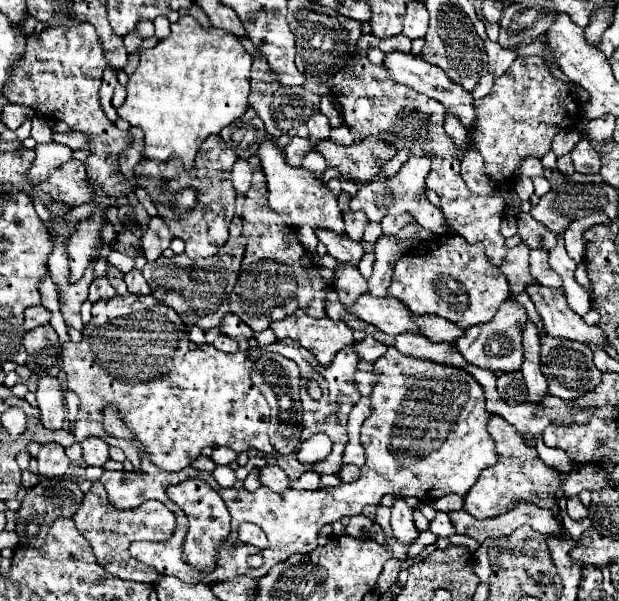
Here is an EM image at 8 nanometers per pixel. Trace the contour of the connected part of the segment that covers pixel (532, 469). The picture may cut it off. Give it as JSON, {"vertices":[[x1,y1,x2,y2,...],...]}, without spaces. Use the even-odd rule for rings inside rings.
{"vertices":[[500,415,490,417,488,433,496,441,498,463,480,473,478,481,472,485,472,489,464,497,464,511,474,515,476,519,486,519,486,517,496,517,500,513,506,513,516,505,516,501,530,501,540,508,552,511,556,519,561,522,555,493,560,487,562,475,554,467,548,467,536,455,534,447,526,445,524,437,516,431,516,427,510,425,506,419,502,419]]}

